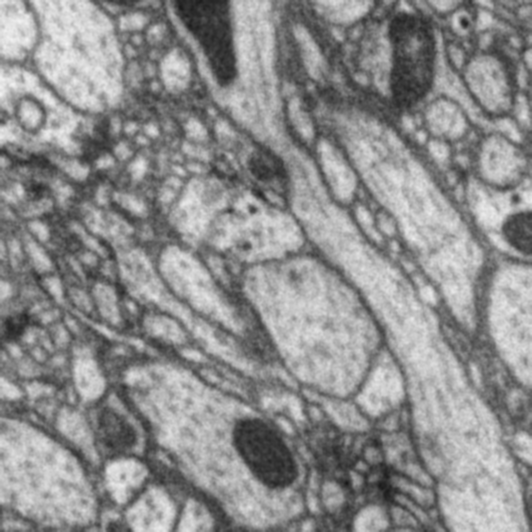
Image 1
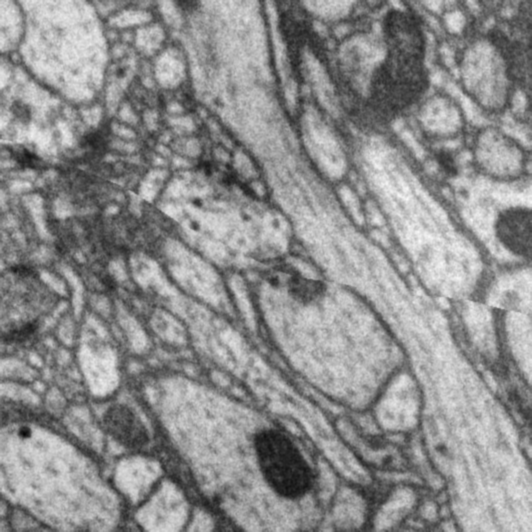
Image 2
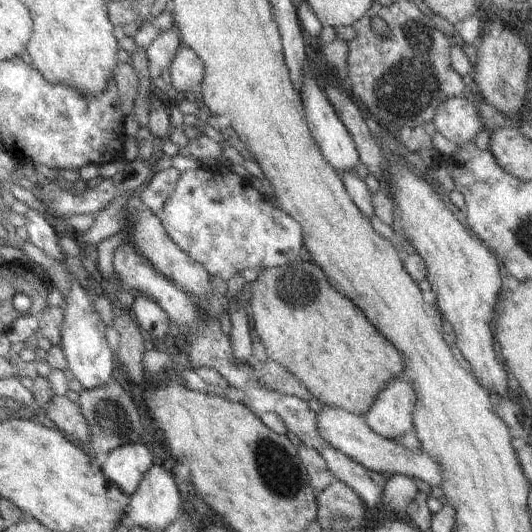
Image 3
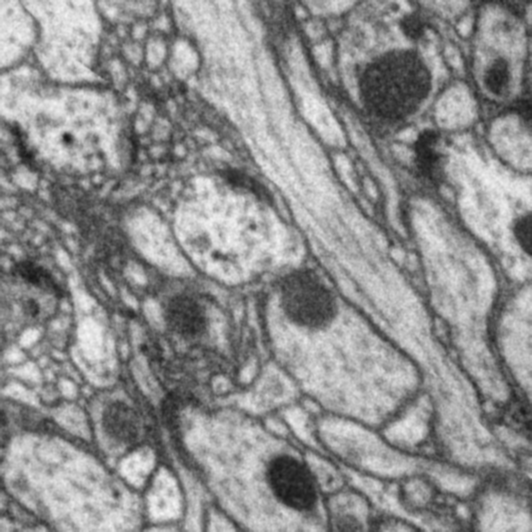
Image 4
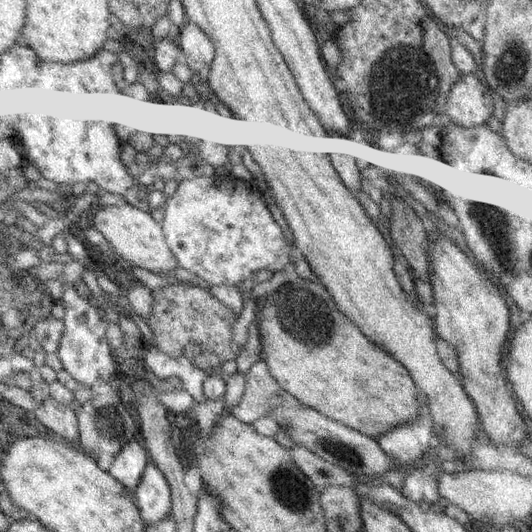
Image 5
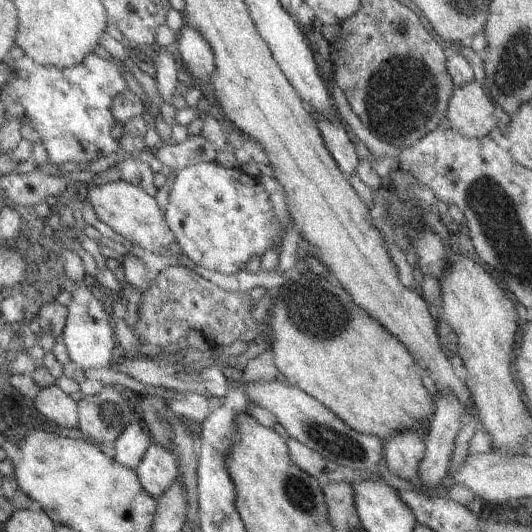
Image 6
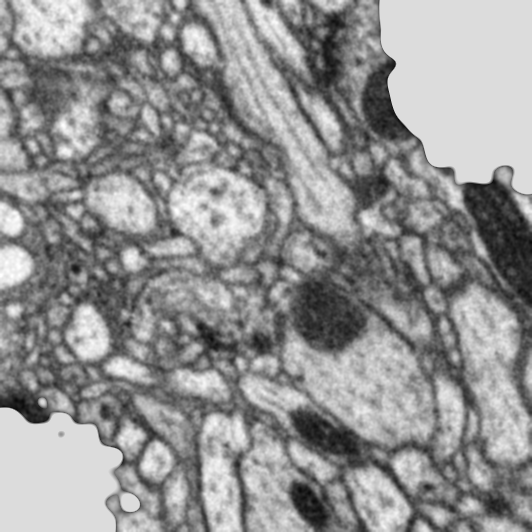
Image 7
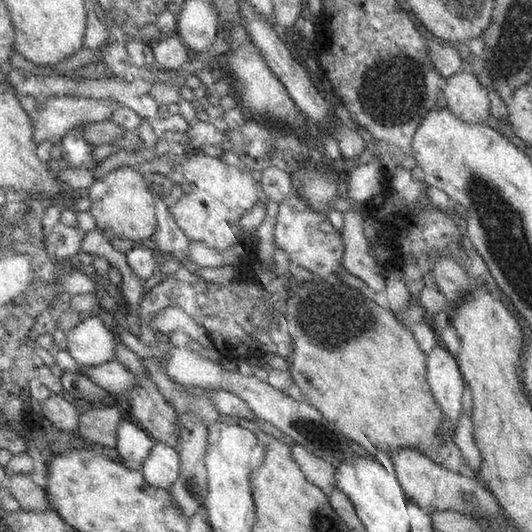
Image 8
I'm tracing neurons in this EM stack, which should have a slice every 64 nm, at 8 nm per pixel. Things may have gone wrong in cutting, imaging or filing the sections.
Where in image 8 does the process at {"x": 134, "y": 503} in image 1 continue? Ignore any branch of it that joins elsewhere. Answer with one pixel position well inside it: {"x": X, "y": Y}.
{"x": 160, "y": 467}

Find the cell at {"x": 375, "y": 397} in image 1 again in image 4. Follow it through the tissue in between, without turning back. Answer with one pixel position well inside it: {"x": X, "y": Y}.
{"x": 412, "y": 426}

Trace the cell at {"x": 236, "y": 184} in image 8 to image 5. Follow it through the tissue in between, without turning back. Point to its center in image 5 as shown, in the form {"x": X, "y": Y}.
{"x": 217, "y": 228}

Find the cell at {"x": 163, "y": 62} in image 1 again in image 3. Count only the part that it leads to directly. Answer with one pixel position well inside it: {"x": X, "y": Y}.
{"x": 186, "y": 70}

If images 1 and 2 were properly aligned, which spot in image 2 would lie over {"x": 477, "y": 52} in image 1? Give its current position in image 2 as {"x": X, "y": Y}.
{"x": 466, "y": 49}

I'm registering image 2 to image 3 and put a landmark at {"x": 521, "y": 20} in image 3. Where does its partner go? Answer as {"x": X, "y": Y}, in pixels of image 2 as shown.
{"x": 510, "y": 17}

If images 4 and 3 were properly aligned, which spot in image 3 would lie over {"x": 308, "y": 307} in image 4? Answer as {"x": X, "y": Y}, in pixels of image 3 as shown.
{"x": 300, "y": 300}

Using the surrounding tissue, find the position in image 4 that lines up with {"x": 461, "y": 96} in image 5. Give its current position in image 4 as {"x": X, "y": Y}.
{"x": 451, "y": 99}

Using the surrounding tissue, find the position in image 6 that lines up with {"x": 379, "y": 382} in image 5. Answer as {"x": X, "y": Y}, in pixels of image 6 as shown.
{"x": 381, "y": 368}

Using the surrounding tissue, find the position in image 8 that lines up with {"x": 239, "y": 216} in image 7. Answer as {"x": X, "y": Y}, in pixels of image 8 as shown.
{"x": 234, "y": 207}

